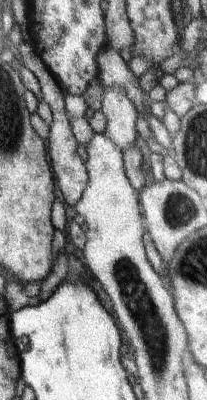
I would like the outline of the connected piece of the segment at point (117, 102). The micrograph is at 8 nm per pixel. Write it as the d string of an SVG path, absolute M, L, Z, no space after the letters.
M120 86L104 89L100 111L106 116L104 136L110 142L114 142L120 148L120 152L136 144L138 112L132 100L126 96L126 92Z

